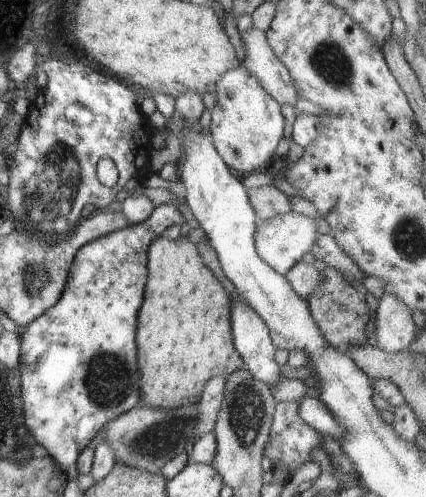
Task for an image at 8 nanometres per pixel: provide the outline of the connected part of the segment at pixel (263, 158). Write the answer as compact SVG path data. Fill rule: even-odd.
M245 66L226 72L216 86L217 102L210 110L211 125L209 134L215 150L223 162L238 176L266 171L267 164L275 156L277 144L283 138L287 123L281 114L281 105L271 98L257 76L253 76Z

